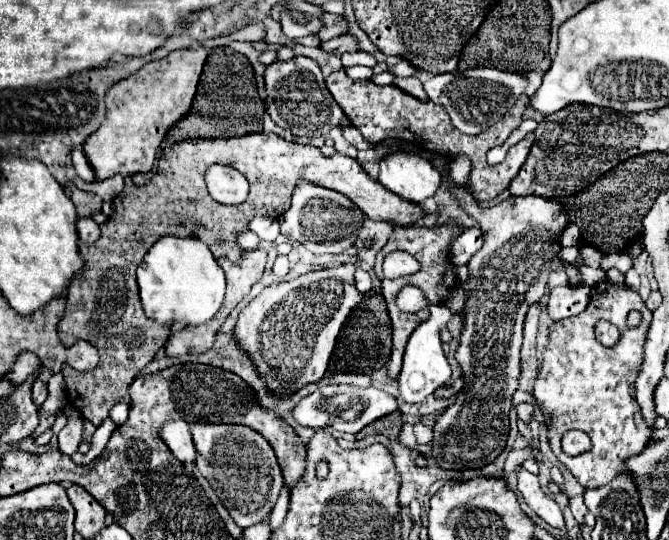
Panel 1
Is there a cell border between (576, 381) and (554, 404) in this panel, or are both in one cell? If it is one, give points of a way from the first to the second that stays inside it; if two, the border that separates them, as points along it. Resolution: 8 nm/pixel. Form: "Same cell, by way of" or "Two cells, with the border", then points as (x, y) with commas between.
Same cell, by way of (566, 394)

